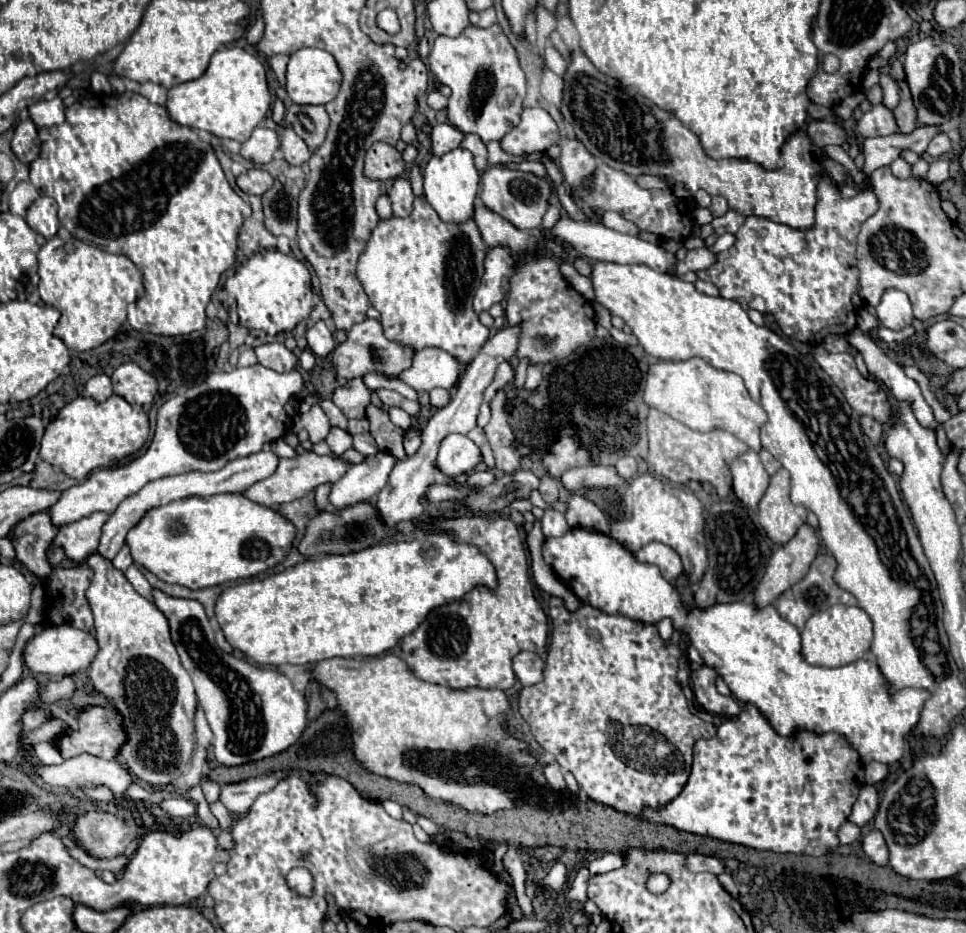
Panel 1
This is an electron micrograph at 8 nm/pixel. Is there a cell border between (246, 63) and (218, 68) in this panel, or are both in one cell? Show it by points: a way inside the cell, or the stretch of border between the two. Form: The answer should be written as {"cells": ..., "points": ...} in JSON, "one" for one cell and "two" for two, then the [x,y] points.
{"cells":"one","points":[[240,67]]}

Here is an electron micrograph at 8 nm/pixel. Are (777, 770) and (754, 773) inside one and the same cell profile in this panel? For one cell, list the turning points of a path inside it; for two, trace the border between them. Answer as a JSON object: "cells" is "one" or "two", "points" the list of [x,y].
{"cells":"one","points":[[765,772]]}

